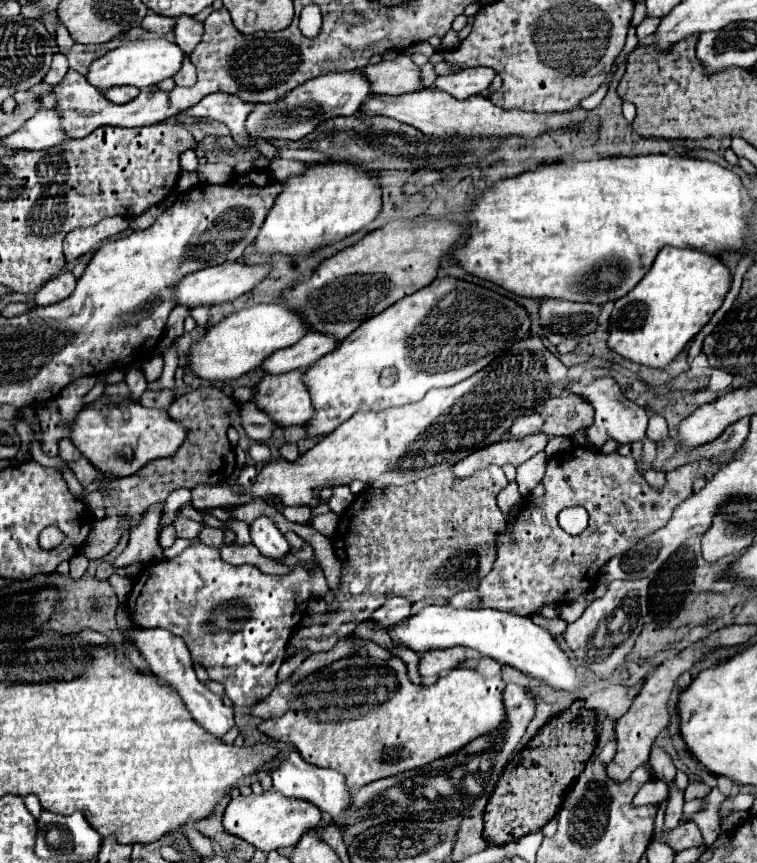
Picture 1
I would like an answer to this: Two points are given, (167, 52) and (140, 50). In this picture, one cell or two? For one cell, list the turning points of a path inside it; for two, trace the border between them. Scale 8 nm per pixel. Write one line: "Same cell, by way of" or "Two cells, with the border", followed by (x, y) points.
Same cell, by way of (167, 51)

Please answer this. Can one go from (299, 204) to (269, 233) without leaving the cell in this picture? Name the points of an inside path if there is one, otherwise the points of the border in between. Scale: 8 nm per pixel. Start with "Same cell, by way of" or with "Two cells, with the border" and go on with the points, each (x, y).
Same cell, by way of (286, 216)

